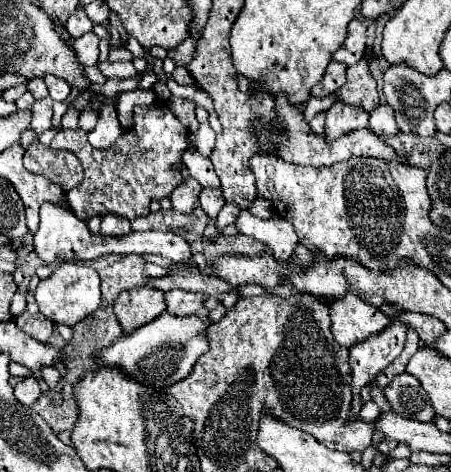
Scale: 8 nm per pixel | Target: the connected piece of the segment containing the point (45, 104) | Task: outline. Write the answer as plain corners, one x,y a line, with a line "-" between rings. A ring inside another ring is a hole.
49,97
39,99
33,107
33,119
31,119
31,127
37,131
37,135
41,135
45,129
51,127
51,117
53,117
53,101

